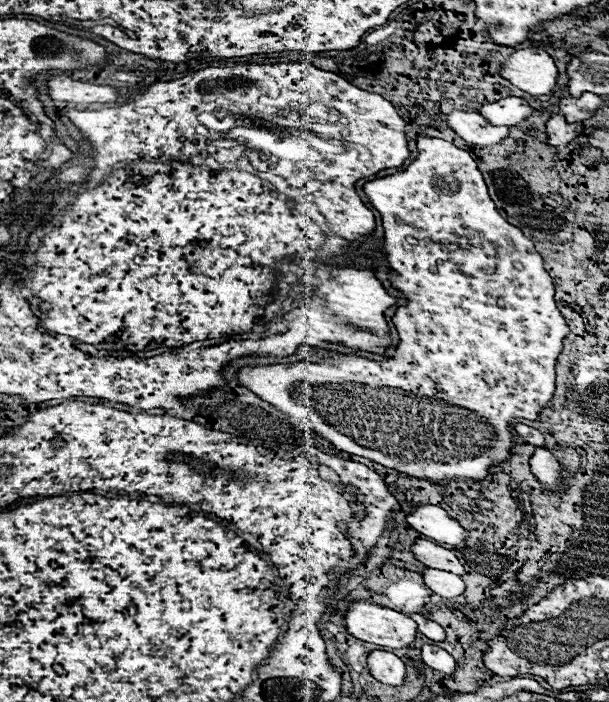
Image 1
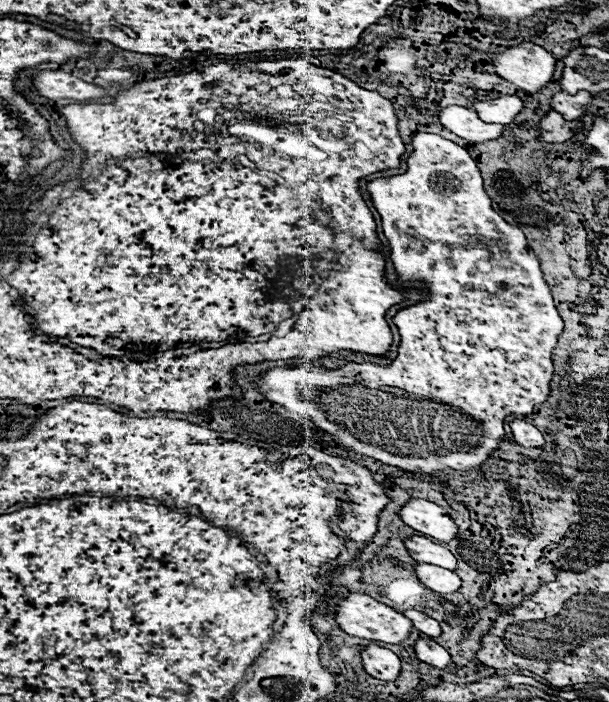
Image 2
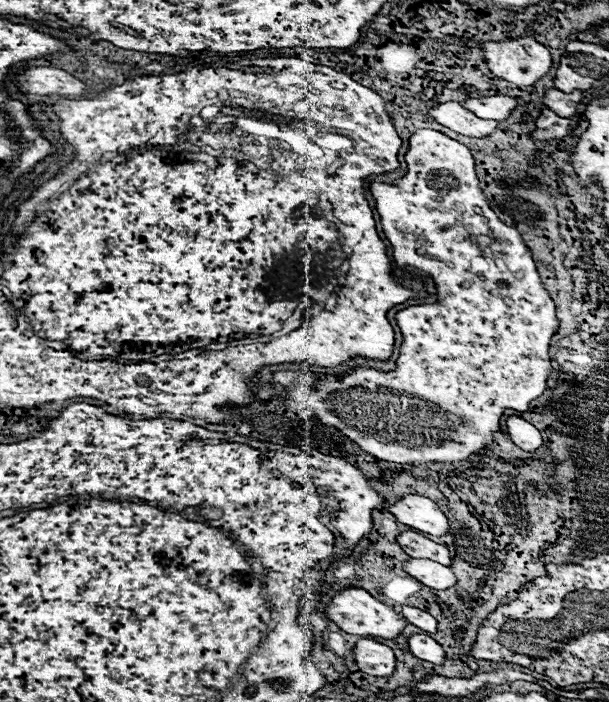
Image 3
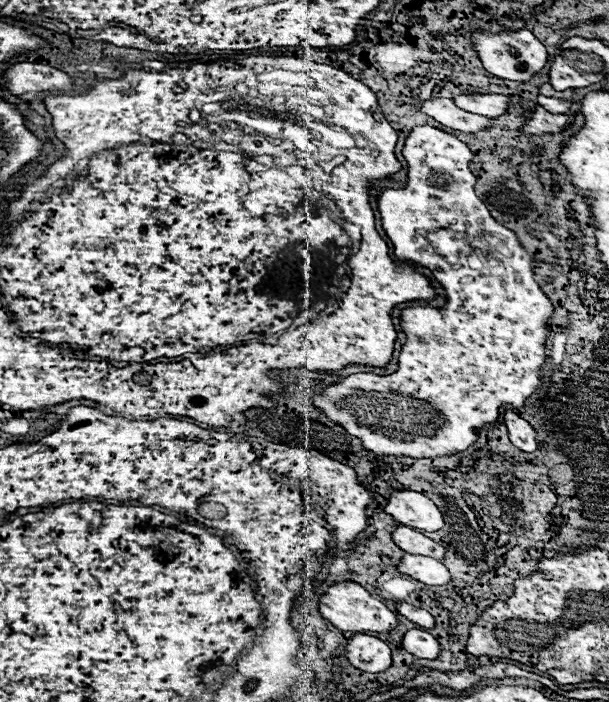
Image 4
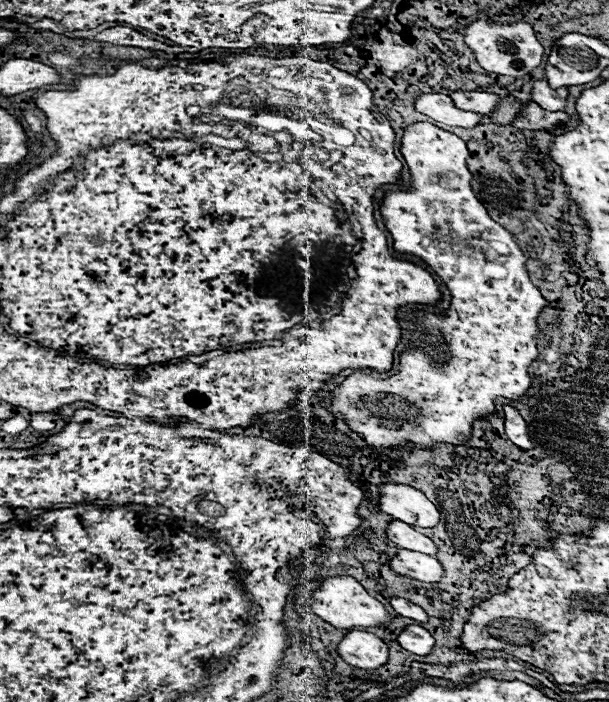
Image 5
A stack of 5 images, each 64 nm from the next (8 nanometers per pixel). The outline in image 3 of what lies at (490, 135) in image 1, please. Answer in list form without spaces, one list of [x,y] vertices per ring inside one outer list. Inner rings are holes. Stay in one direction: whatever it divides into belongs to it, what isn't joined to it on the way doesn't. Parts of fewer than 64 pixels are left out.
[[[444,102],[444,104],[436,104],[430,108],[428,112],[436,122],[440,122],[442,126],[464,134],[464,136],[472,136],[472,138],[482,138],[488,136],[496,130],[498,122],[496,120],[480,120],[478,116],[474,116],[470,110],[462,108],[458,102]]]

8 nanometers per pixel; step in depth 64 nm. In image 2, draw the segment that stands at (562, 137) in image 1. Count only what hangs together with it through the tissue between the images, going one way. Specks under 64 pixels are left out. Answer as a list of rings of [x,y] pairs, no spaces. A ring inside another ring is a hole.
[[[550,110],[542,120],[540,120],[540,140],[544,142],[566,142],[576,134],[576,128],[582,128],[580,120],[564,120],[558,112]]]

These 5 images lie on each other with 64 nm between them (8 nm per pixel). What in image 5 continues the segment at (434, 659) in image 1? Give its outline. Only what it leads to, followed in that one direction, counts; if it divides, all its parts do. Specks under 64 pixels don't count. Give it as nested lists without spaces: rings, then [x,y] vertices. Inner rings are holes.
[[[418,624],[406,626],[406,628],[398,634],[396,642],[398,642],[404,650],[408,650],[408,652],[412,652],[412,654],[418,654],[418,656],[430,654],[432,648],[434,648],[434,638],[432,638],[432,634],[430,634],[426,628],[418,626]]]

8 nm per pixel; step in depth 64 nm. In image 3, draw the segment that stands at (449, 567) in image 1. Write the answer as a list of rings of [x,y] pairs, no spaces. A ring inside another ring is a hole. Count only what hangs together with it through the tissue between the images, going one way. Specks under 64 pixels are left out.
[[[406,530],[406,532],[398,534],[396,540],[402,546],[402,550],[408,556],[412,556],[412,558],[428,558],[428,560],[440,562],[444,566],[450,566],[450,552],[448,552],[448,548],[428,540],[424,534],[420,534],[416,530]]]

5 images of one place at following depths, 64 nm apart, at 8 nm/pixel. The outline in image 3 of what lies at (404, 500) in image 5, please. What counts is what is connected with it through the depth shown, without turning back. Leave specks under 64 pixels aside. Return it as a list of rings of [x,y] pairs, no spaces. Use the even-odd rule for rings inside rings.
[[[406,494],[394,506],[388,508],[398,522],[414,528],[418,532],[426,532],[432,536],[444,536],[448,532],[448,520],[440,512],[440,508],[424,496]]]

